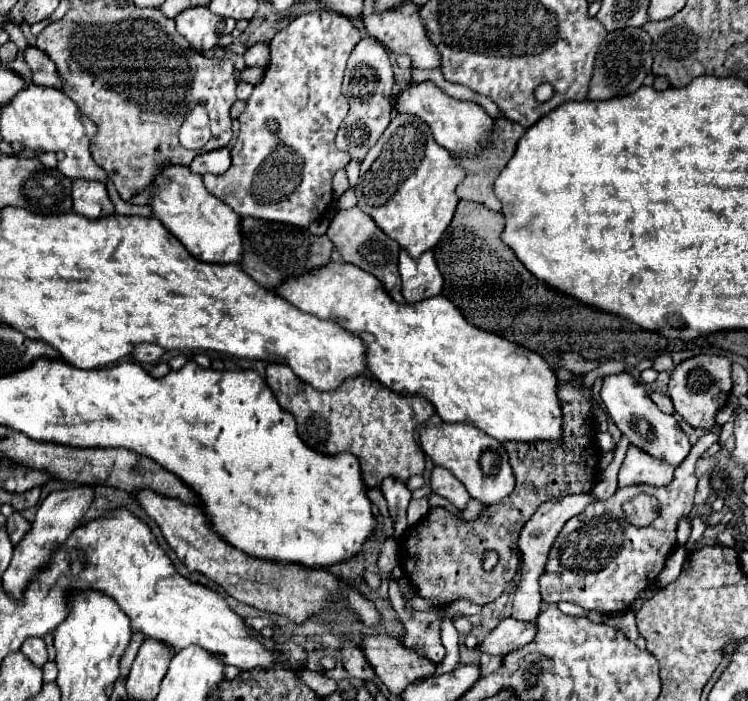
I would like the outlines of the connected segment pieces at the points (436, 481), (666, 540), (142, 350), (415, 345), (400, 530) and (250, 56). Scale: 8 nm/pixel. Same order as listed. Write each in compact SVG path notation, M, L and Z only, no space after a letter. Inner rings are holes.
M434 466L430 472L430 488L434 494L444 496L446 500L450 500L458 510L462 510L466 506L466 502L470 500L470 494L466 492L464 484L446 468L442 466Z
M706 432L692 446L688 458L676 468L674 480L668 486L626 486L618 488L614 496L604 502L592 502L584 514L570 518L564 530L556 536L544 574L540 576L542 602L558 604L562 600L582 606L584 610L594 610L600 614L624 612L634 602L634 598L660 574L668 554L676 548L676 524L682 516L690 514L694 508L696 460L718 442L718 434ZM636 494L652 494L660 500L660 516L646 528L636 528L626 522L622 512L622 502L634 498Z
M136 346L136 350L132 350L132 358L140 364L154 364L160 360L162 354L164 348L160 346Z
M328 262L328 266L324 266L324 270L312 270L312 274L300 274L300 278L290 278L288 282L284 282L284 286L280 286L280 290L276 290L280 296L284 296L290 304L294 304L298 310L302 312L308 312L308 314L314 314L322 320L330 320L330 322L336 322L338 326L342 326L344 330L348 330L350 334L362 338L364 346L366 346L366 368L368 372L378 380L382 382L386 388L402 394L402 396L412 396L412 394L418 394L422 398L426 398L438 412L438 416L444 420L444 422L464 422L464 424L474 424L478 426L482 432L486 432L488 436L500 440L500 442L506 442L506 440L522 440L522 442L534 442L534 440L560 440L562 436L562 410L560 410L560 402L558 402L558 396L556 396L556 374L554 370L544 362L544 358L528 348L522 348L522 346L516 346L496 334L490 334L486 330L480 330L480 328L474 328L472 324L468 324L464 320L464 316L456 310L456 306L446 298L446 296L432 296L428 300L420 300L420 302L402 302L402 304L396 304L384 290L384 286L380 284L378 278L374 278L372 274L360 270L358 266L354 264L346 264L346 262Z
M384 478L382 492L384 492L384 498L388 500L388 510L394 521L394 538L399 541L409 529L407 508L412 494L406 488L406 484L400 482L398 478Z
M258 42L258 44L250 46L250 48L244 52L244 62L246 62L246 66L266 68L266 66L268 66L268 60L270 60L270 50L268 50L268 44L264 44L264 42Z

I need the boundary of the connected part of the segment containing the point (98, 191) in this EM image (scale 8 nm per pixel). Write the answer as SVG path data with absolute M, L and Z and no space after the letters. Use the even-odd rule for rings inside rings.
M74 180L72 182L72 204L74 212L88 218L102 218L114 212L114 204L108 198L106 186L92 180Z

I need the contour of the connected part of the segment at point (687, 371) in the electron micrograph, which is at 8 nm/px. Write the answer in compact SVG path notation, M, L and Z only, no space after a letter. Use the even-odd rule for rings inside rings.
M698 354L684 362L680 362L674 372L670 374L668 382L668 396L674 402L676 412L694 428L710 430L714 422L714 414L726 404L730 390L732 390L732 362L726 356L718 354Z

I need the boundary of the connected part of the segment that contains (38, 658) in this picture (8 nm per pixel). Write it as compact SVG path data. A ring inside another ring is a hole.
M28 638L22 648L20 648L32 664L36 664L38 668L42 668L48 662L48 654L46 654L46 644L42 638Z

